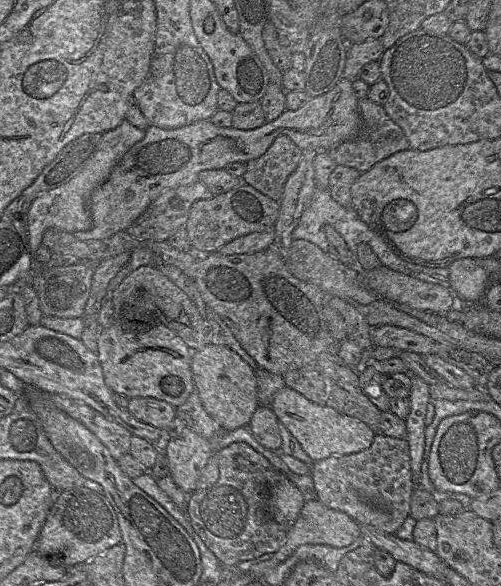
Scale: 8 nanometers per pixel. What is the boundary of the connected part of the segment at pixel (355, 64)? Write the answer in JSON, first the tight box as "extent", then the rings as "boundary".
{"extent":[343,39,385,81],"boundary":[[[380,39],[349,44],[343,77],[351,81],[359,79],[361,69],[372,61],[378,61],[384,51],[385,48]]]}

